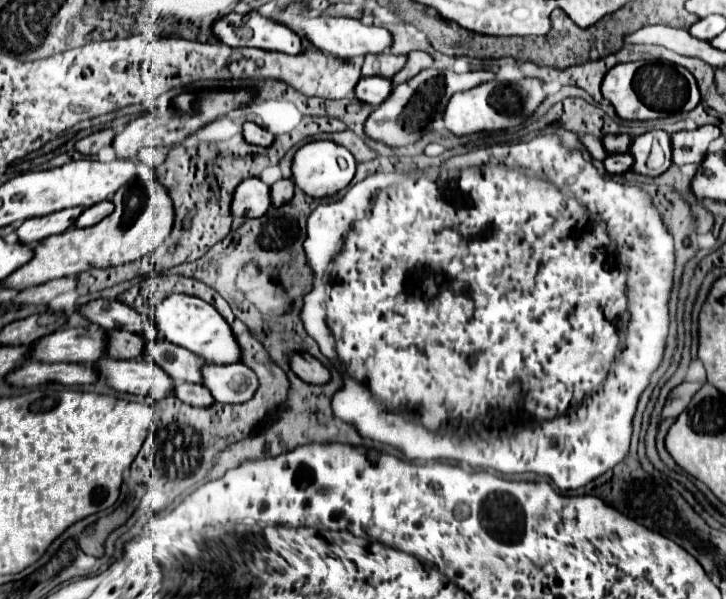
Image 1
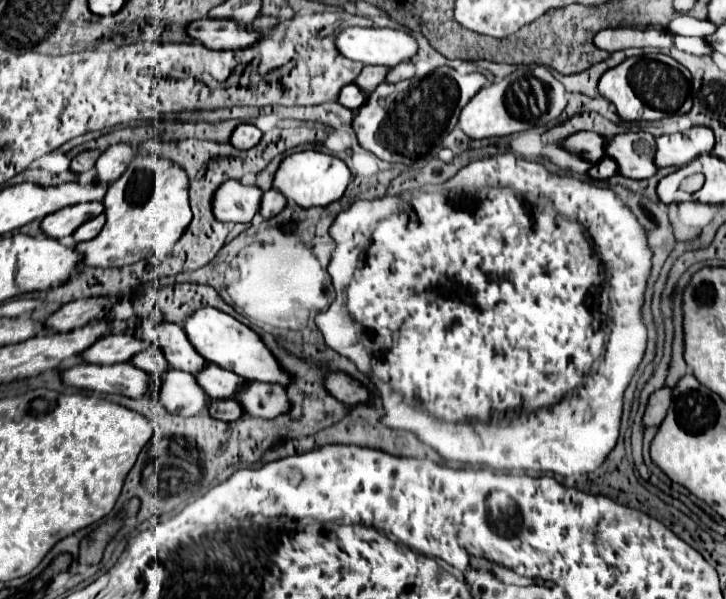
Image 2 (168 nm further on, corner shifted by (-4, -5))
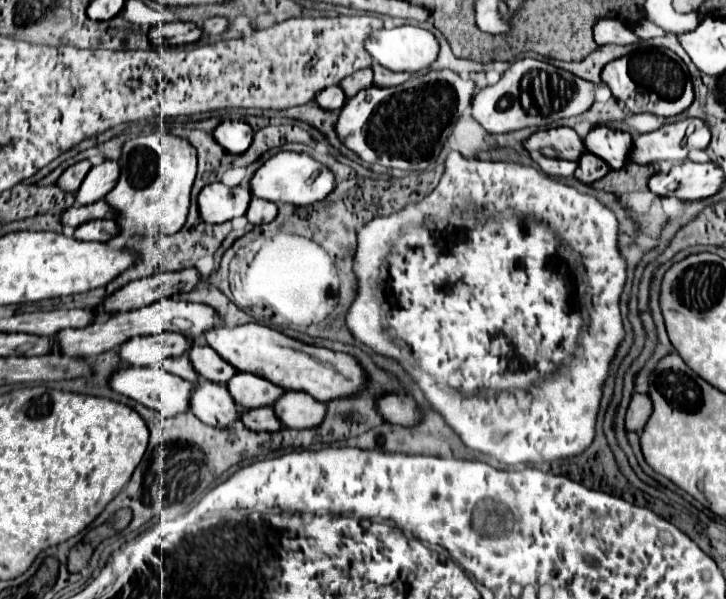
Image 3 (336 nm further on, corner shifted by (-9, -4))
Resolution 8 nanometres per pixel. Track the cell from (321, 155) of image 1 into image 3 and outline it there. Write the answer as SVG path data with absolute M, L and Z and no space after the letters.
M278 152L270 160L266 160L258 172L250 180L252 194L270 202L288 202L294 206L310 206L318 200L324 200L328 194L334 192L336 188L336 178L334 172L324 166L322 162L314 160L308 154L298 154L298 152Z

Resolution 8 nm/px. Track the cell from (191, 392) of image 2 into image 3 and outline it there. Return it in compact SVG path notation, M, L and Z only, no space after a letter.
M198 378L198 382L194 382L194 390L190 396L190 410L204 424L218 428L228 426L228 422L240 416L226 386L204 378Z

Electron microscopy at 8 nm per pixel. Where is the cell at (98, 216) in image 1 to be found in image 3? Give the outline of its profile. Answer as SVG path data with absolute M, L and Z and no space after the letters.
M90 220L82 226L76 228L74 238L76 240L84 240L84 242L108 242L110 238L114 238L114 234L118 234L118 226L114 224L114 220Z

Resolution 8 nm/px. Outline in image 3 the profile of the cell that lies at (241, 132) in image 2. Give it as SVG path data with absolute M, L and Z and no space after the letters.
M226 120L214 130L214 138L228 152L242 154L250 148L250 142L254 138L254 130L250 128L250 124L246 124L242 120Z

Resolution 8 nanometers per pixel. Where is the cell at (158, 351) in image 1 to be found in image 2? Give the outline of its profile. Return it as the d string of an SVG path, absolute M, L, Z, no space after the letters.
M207 363L205 371L197 373L195 377L197 377L197 383L205 389L207 397L213 401L233 399L237 389L247 383L245 377L235 375L233 371L225 371L221 367L217 367L215 363Z

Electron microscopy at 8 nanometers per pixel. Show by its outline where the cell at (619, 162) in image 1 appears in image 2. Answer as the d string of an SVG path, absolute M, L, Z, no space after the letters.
M603 157L599 163L595 163L591 167L591 171L587 171L587 175L593 177L593 179L609 179L609 177L617 175L617 165L615 165L613 159Z

